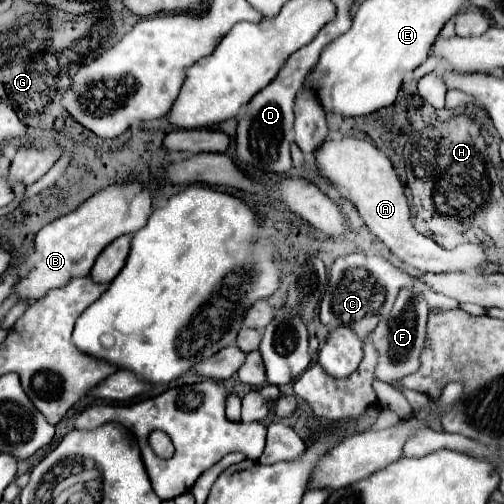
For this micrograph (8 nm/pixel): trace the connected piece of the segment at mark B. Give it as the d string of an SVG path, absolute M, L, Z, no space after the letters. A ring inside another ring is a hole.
M121 183L111 185L99 193L95 193L89 201L85 201L73 213L57 217L49 225L45 225L35 239L35 261L31 269L19 275L13 285L13 293L17 301L35 303L43 299L51 289L59 289L67 285L71 277L89 275L97 255L117 237L131 235L147 223L151 213L151 193L141 189L137 183Z

